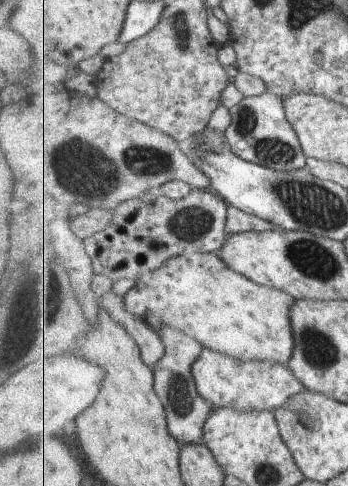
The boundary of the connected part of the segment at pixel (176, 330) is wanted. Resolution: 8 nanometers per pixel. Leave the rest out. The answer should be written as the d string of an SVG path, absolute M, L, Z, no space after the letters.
M163 325L159 334L166 346L166 351L153 370L156 374L157 394L164 402L168 414L169 430L182 446L187 443L205 443L205 426L208 425L209 417L213 416L215 406L200 395L196 378L192 373L192 366L204 352L204 346L200 340L176 326Z

